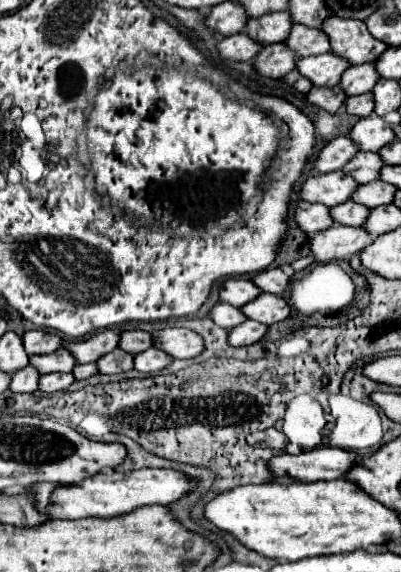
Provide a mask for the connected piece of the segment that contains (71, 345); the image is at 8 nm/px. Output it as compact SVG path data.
M110 328L92 334L90 338L84 340L72 340L72 342L62 340L62 348L66 348L78 360L78 364L96 362L102 354L112 352L116 346L118 346L118 332Z

